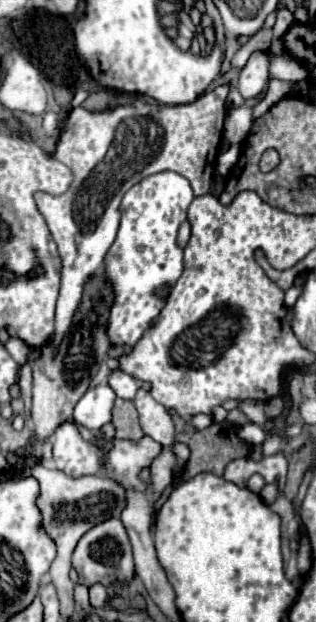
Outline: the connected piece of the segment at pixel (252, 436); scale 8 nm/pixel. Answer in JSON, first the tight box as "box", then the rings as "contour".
{"box":[240,423,266,445],"contour":[[[250,423],[250,425],[242,425],[242,427],[240,427],[240,437],[242,437],[242,439],[246,439],[248,443],[262,445],[262,443],[264,443],[264,439],[266,439],[266,433],[264,433],[258,425]]]}

